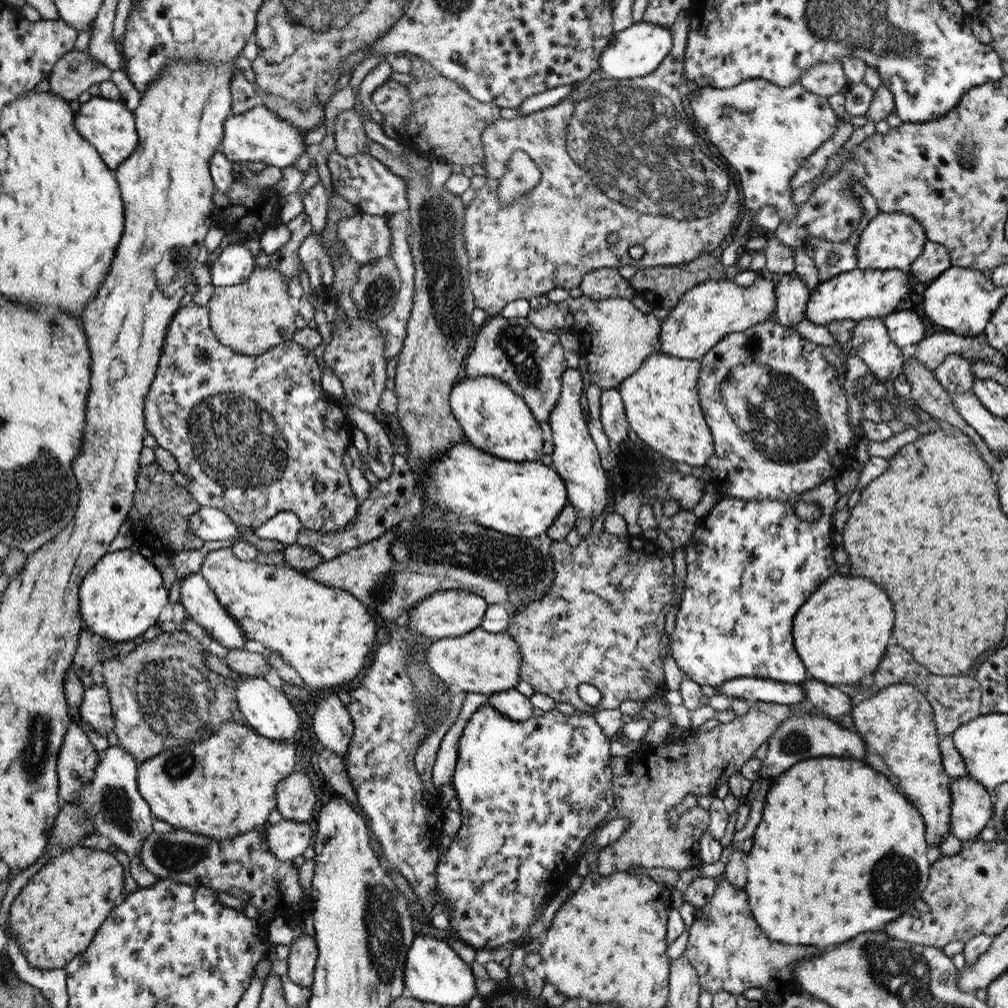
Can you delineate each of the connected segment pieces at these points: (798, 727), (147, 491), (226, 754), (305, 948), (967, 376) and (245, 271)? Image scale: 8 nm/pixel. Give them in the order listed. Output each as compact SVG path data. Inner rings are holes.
M790 713L775 733L768 739L766 758L762 761L760 774L764 778L775 779L798 762L816 757L856 758L866 762L865 750L870 750L858 733L845 729L838 721L828 716L814 713Z
M156 461L148 465L142 465L141 471L138 472L138 490L134 496L134 508L130 511L127 522L131 526L131 531L138 541L142 540L150 543L151 540L162 540L163 547L169 546L172 550L193 551L204 546L204 541L191 532L188 524L188 516L200 508L200 503L196 501L186 487L181 486L172 479L172 474L164 470Z
M226 721L210 740L187 743L162 752L154 759L146 760L137 768L139 794L150 806L153 818L164 820L176 829L229 839L239 834L264 828L268 814L277 807L277 786L296 770L297 742L277 742L262 736L245 723Z
M302 934L296 942L289 945L287 958L288 978L302 988L310 988L314 982L316 956L320 955L316 942L308 934Z
M958 354L946 356L942 365L934 370L934 376L950 394L971 390L977 378L972 374L971 362Z
M232 242L222 248L219 260L214 260L209 268L211 284L216 287L232 287L243 284L257 267L253 256L242 242Z

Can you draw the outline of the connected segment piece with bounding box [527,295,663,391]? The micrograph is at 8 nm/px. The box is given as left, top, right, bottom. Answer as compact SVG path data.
M583 295L580 298L569 297L559 303L550 302L540 310L530 309L527 318L539 330L555 331L560 328L577 333L582 340L591 341L588 374L602 391L616 389L624 378L642 365L646 357L660 351L663 320L654 314L644 314L626 298L592 300Z

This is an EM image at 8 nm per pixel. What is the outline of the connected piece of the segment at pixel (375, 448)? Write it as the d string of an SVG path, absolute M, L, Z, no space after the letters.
M350 403L346 409L346 416L355 428L362 430L366 435L369 444L367 464L370 470L379 480L388 478L393 470L396 451L380 422L374 418L373 413L360 410Z

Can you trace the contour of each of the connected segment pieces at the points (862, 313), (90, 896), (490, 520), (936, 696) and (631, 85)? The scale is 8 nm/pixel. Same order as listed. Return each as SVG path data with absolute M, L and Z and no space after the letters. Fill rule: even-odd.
M856 268L851 272L842 272L828 281L822 282L816 291L810 294L809 302L806 304L805 319L814 325L829 324L836 320L858 321L868 318L881 319L889 316L897 310L898 304L906 300L907 295L912 293L913 277L905 270L861 270Z
M78 846L60 851L30 878L12 902L7 919L10 921L10 935L14 933L12 937L18 939L18 945L32 967L43 971L64 969L74 956L82 954L93 942L92 938L100 930L102 923L109 918L108 914L112 914L114 900L122 894L122 884L124 868L114 858L111 850L101 851Z
M470 441L456 442L420 477L420 491L426 491L426 496L422 496L425 512L438 509L451 519L472 518L485 528L526 539L546 533L569 501L564 480L553 466L544 465L541 460L516 463L502 460L488 452L478 452Z
M888 646L878 670L874 672L874 678L868 678L873 690L884 689L891 684L910 684L916 687L928 699L934 711L937 735L952 735L959 726L981 715L980 703L982 690L980 682L968 674L942 676L928 672L920 664L912 660L912 656L902 650L900 646Z
M682 10L678 18L670 26L672 33L672 48L670 53L658 65L658 68L647 74L631 79L600 79L598 82L586 82L582 80L574 85L574 90L568 98L564 98L560 104L536 111L530 115L515 117L514 119L498 119L482 132L482 146L484 149L484 160L482 165L486 169L486 184L480 190L476 191L476 196L464 209L464 248L466 248L469 257L468 264L468 285L471 289L476 306L482 308L488 318L500 316L502 308L518 299L530 300L533 297L547 295L556 288L571 291L579 288L582 278L589 271L600 268L619 269L626 265L635 266L640 269L650 267L664 267L667 265L680 265L690 263L703 253L718 253L720 243L729 239L740 214L740 190L738 186L730 182L727 170L718 162L712 162L708 156L702 152L702 162L700 162L700 146L698 146L698 136L694 136L696 124L685 114L682 105L682 95L678 91L678 86L684 82L684 61L687 36L689 32L689 18L685 10ZM516 151L526 151L538 169L542 173L542 180L524 196L514 200L510 206L502 206L498 200L498 182L504 176L506 167L512 153ZM608 234L616 234L618 242L614 245L608 243ZM631 246L642 246L646 257L632 260L629 256Z

